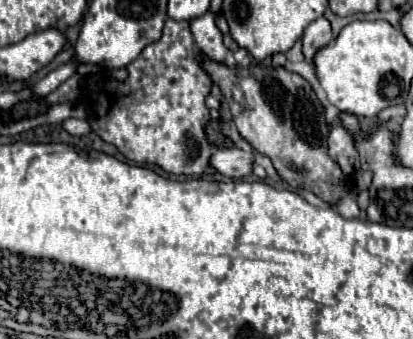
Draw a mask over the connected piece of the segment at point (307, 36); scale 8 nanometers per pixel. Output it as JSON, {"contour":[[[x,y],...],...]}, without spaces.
{"contour":[[[324,17],[312,21],[312,23],[306,27],[304,35],[302,35],[302,53],[304,53],[306,61],[308,61],[310,65],[314,65],[314,55],[316,55],[322,47],[326,47],[330,41],[332,41],[330,23],[328,23]]]}

